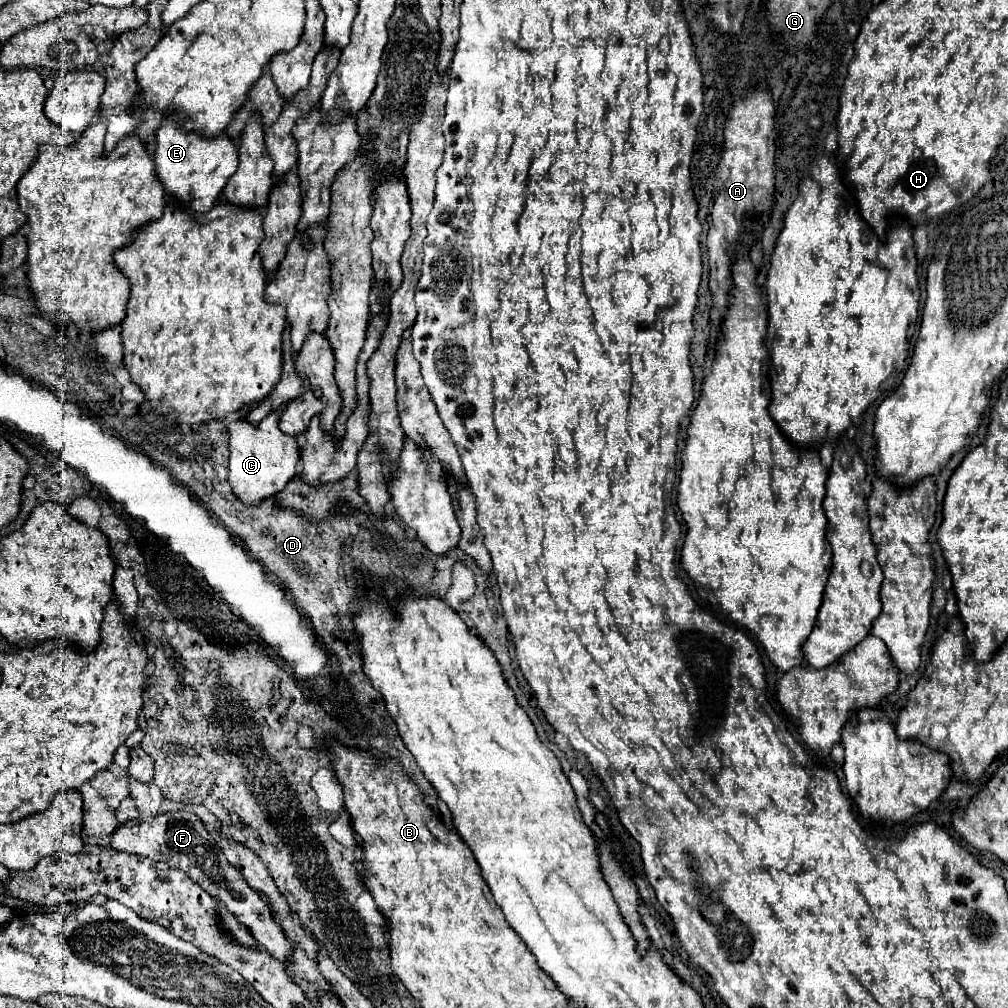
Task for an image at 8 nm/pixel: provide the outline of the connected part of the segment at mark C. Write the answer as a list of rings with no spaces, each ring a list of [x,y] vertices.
[[[274,410],[268,414],[260,424],[252,426],[244,422],[242,412],[236,422],[228,426],[230,434],[230,464],[228,464],[228,482],[234,490],[234,494],[244,504],[260,504],[266,498],[276,496],[284,490],[284,486],[294,478],[296,466],[300,462],[300,446],[294,436],[284,434],[278,428],[280,422],[280,410]]]

